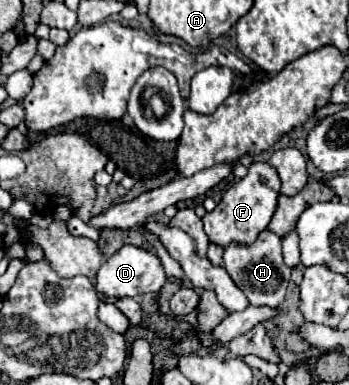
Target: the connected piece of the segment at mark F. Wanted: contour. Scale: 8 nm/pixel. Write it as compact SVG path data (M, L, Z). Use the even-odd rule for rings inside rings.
M253 162L249 166L247 176L237 184L233 184L223 194L221 202L215 206L213 212L201 218L207 238L219 246L227 246L231 240L239 244L251 244L259 236L259 232L263 232L271 222L277 210L279 194L281 194L281 178L277 170L267 162Z

